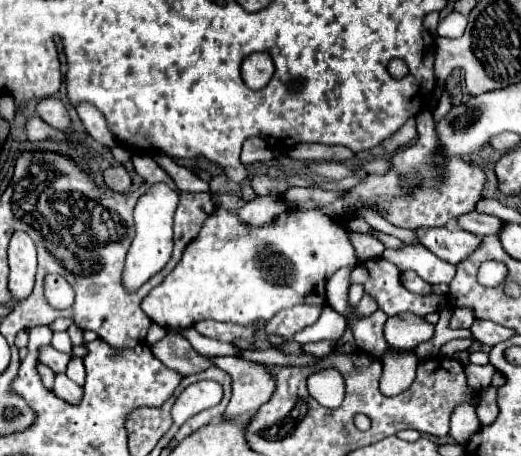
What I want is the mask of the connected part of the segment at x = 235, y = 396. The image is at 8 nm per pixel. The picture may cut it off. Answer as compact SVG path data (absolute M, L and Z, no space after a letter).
M212 357L212 365L232 377L232 399L222 419L248 420L274 393L274 379L256 363L238 357Z

